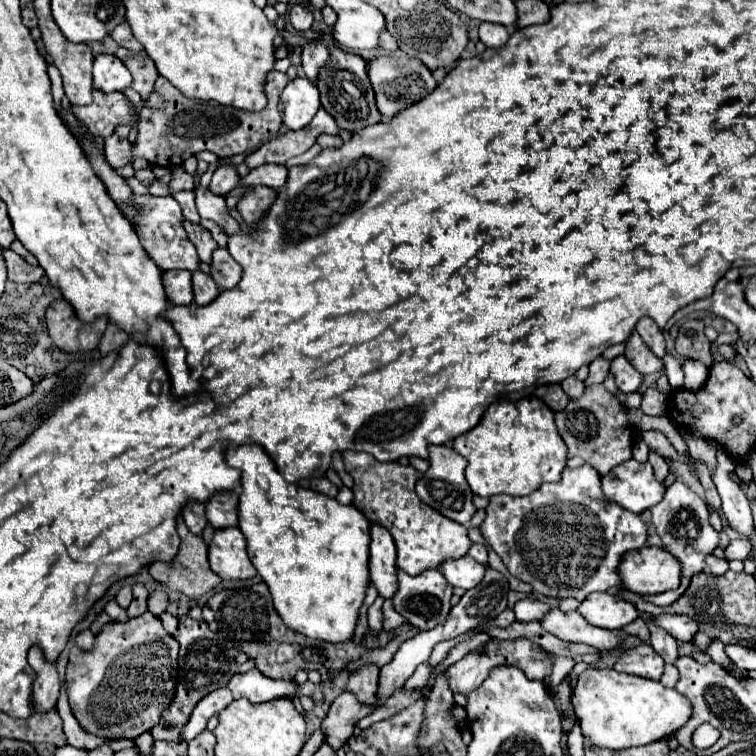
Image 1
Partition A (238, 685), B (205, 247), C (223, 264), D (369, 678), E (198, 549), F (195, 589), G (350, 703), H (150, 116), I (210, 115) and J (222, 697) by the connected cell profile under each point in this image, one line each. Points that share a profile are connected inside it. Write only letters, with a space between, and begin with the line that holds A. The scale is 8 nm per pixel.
A
B
C
D
E F
G
H I
J

